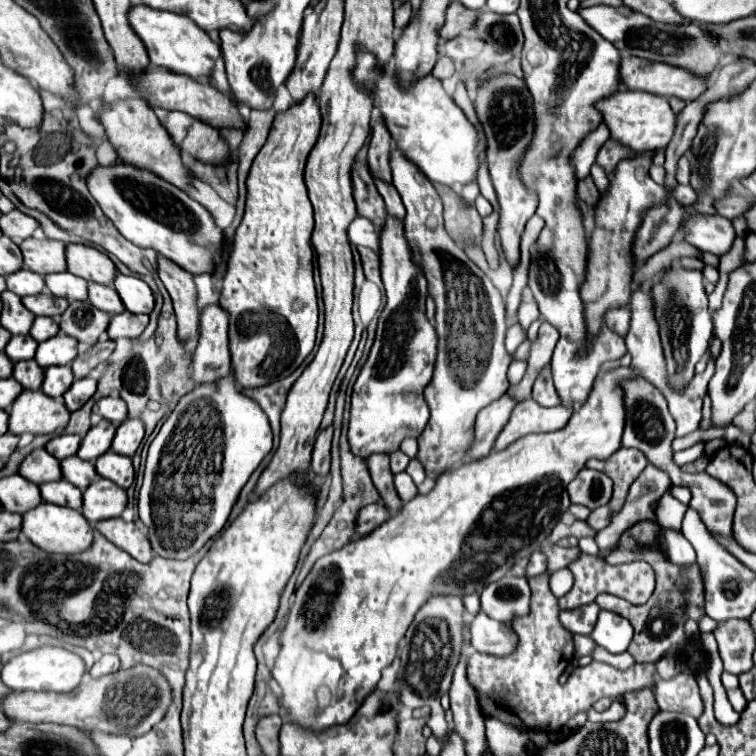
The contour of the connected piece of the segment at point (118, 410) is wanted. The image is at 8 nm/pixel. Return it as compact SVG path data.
M102 398L98 404L96 404L96 412L110 420L112 424L122 424L126 418L128 418L128 410L126 410L126 402L122 398Z

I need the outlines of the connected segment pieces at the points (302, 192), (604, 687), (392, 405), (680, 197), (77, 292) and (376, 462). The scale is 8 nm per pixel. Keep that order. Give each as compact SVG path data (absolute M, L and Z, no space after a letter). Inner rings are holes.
M306 96L302 104L292 104L288 110L276 112L268 140L256 154L248 172L246 210L232 242L220 294L220 306L230 314L230 354L234 378L240 388L258 388L290 376L314 348L318 326L318 298L312 280L310 246L314 214L304 184L304 164L316 144L320 120L322 114L316 96Z
M550 572L532 576L528 580L532 588L532 610L528 616L514 620L512 626L520 638L518 650L506 658L474 652L468 660L466 674L470 684L478 692L480 712L486 718L498 718L526 732L542 730L546 734L556 734L574 714L588 710L596 700L604 696L614 698L624 692L650 688L650 684L654 684L654 680L658 678L658 672L654 664L636 664L634 668L620 672L610 664L592 662L590 666L577 667L562 686L558 678L574 656L574 640L558 620L558 598L552 594L548 580Z
M388 216L386 226L380 236L380 262L382 262L382 280L386 288L386 308L378 318L376 340L370 350L366 364L360 370L360 376L354 384L352 392L352 408L350 408L350 428L348 440L350 448L356 456L364 460L374 452L392 454L400 448L400 442L408 436L420 436L428 422L428 406L424 402L424 386L432 380L434 360L436 360L436 332L434 326L426 318L426 278L420 274L418 266L410 260L410 248L404 238L404 226L400 220Z
M678 186L674 188L674 198L680 202L680 204L694 204L696 202L696 192L690 188L690 186Z
M60 272L60 274L48 274L46 278L46 288L60 298L66 298L70 302L74 300L86 300L88 298L88 282L82 278L76 278L70 272Z
M374 454L374 456L370 456L370 460L366 460L366 464L368 464L368 470L370 470L370 474L372 474L372 482L376 484L378 492L380 492L380 496L382 496L382 502L384 502L392 512L396 512L398 506L400 506L400 498L398 498L398 494L396 494L396 490L394 490L394 482L392 482L394 474L392 474L392 470L390 470L388 460L390 460L388 456Z

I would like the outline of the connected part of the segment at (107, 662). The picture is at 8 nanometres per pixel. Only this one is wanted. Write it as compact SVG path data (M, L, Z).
M104 654L104 656L100 656L100 658L94 662L94 666L90 668L90 676L92 676L92 678L100 678L100 676L104 676L104 674L116 672L118 668L120 668L118 656L114 656L114 654Z

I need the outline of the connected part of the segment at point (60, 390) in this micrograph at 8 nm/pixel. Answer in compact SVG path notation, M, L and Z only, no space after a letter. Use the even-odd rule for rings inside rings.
M50 366L44 372L46 376L44 376L44 384L40 390L50 398L60 398L74 382L70 366Z

